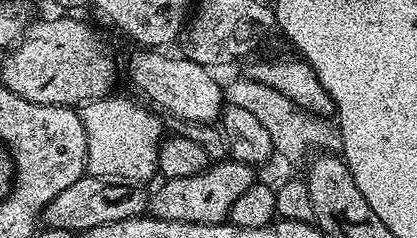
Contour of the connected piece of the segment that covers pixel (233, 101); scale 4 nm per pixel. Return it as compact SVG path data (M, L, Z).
M247 77L232 79L224 87L224 102L227 106L246 109L250 112L270 132L273 152L277 156L285 155L292 163L302 162L303 164L313 153L340 147L339 126L332 124L331 127L328 124L331 122L327 118L294 105L294 101L282 97L282 93L278 93L278 89L270 89L270 85L262 85Z

